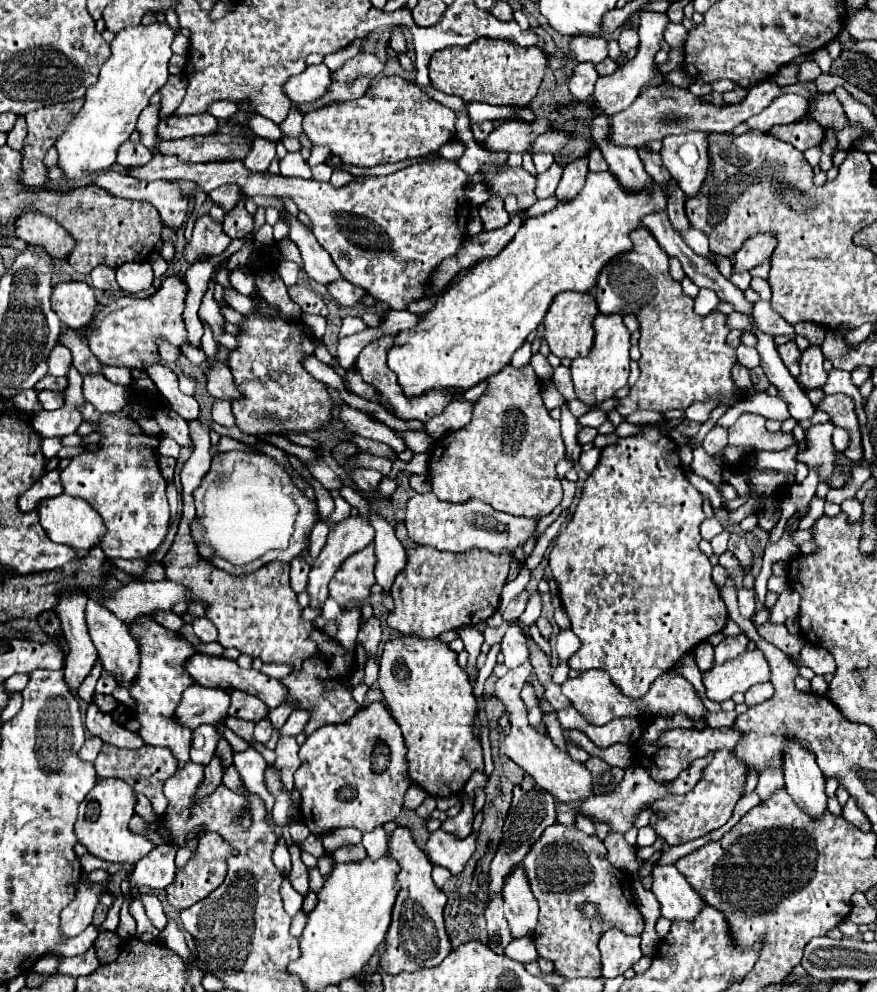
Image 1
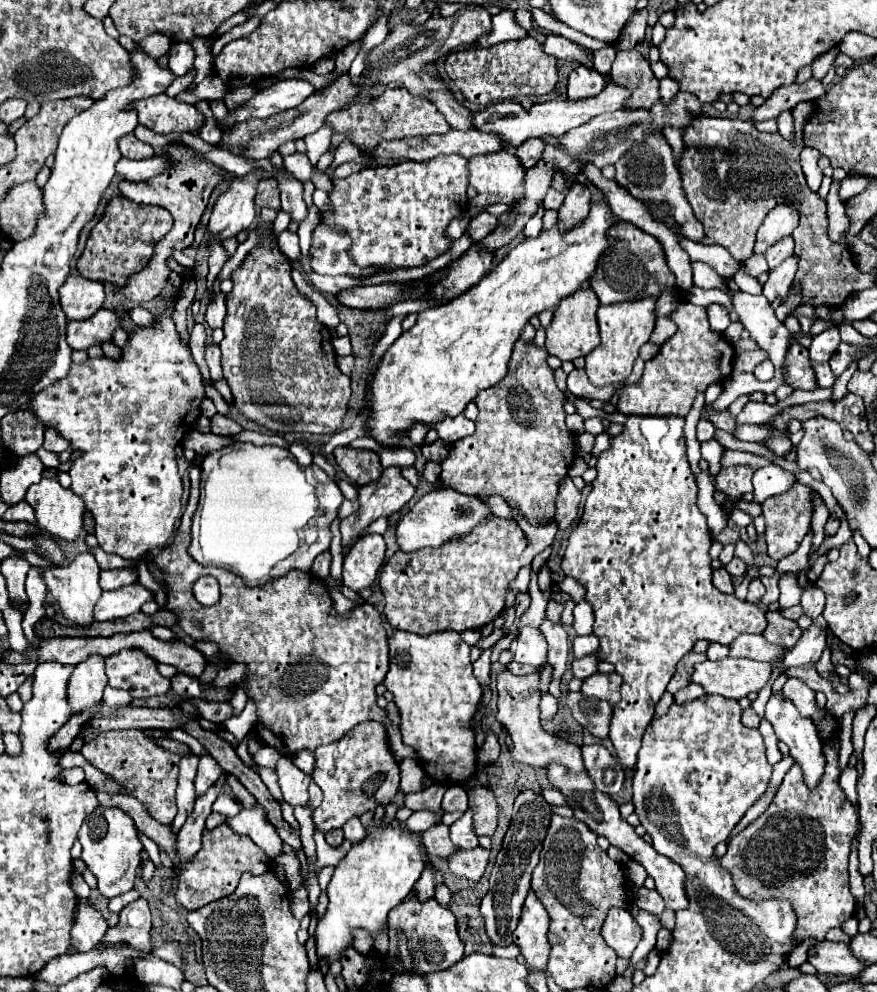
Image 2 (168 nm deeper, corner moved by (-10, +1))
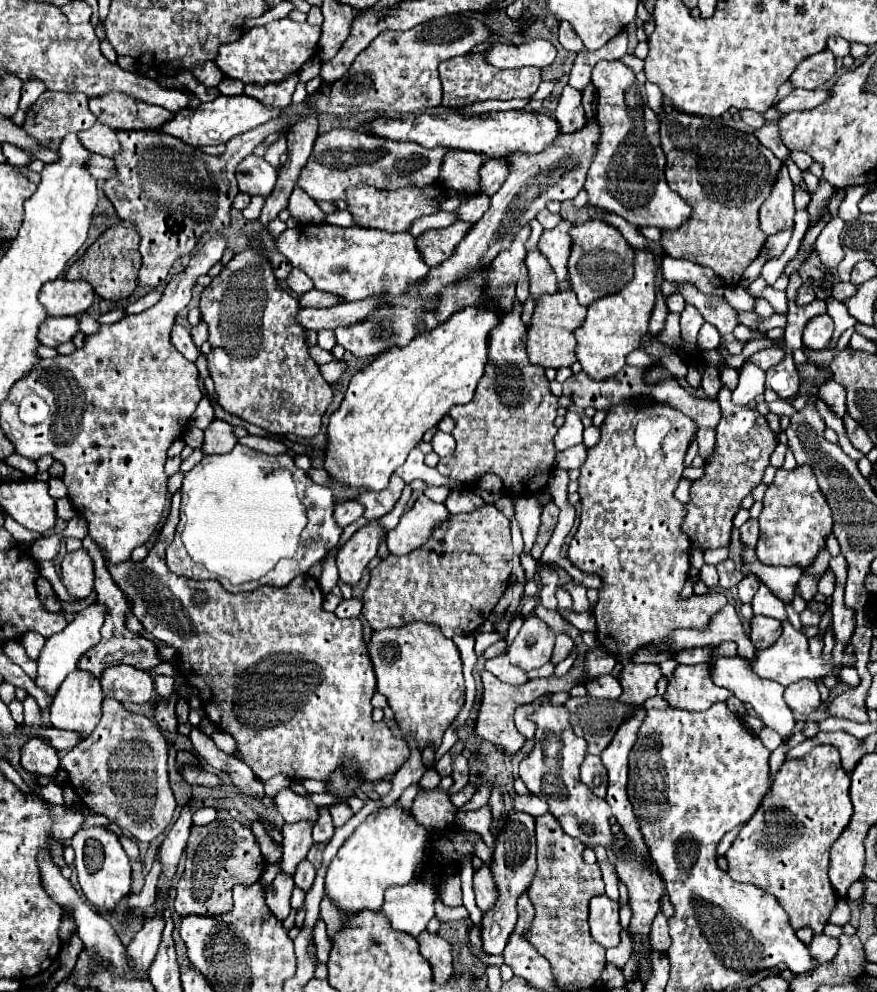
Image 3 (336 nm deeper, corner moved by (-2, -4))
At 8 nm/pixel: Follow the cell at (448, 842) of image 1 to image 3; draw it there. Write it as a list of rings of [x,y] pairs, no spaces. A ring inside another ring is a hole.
[[[487,865],[473,873],[473,893],[477,907],[487,911],[495,903],[495,883],[491,881],[491,871]]]

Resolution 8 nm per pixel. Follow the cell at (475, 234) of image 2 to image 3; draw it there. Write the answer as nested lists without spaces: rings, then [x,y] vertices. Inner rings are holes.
[[[459,221],[445,229],[425,231],[419,237],[419,251],[423,253],[423,259],[427,261],[427,265],[435,267],[439,265],[439,261],[445,261],[447,257],[451,257],[455,245],[459,245],[459,241],[469,233],[471,227],[473,223]]]

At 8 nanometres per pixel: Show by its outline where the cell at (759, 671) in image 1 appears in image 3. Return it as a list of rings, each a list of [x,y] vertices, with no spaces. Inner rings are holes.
[[[709,663],[679,665],[665,691],[665,699],[671,707],[689,711],[705,711],[717,701],[727,701],[729,697],[733,697],[729,689],[713,683]]]

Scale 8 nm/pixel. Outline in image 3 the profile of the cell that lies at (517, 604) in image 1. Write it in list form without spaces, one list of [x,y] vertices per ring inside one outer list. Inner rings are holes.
[[[549,501],[547,505],[543,505],[541,529],[539,529],[537,541],[535,541],[533,551],[531,551],[533,559],[539,559],[539,557],[541,557],[541,553],[543,553],[543,549],[545,549],[545,545],[549,543],[549,539],[551,539],[551,535],[553,535],[555,525],[557,525],[557,517],[559,517],[559,507],[557,507],[553,501]]]

